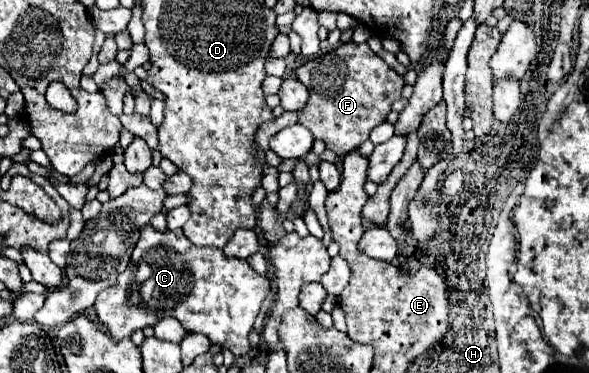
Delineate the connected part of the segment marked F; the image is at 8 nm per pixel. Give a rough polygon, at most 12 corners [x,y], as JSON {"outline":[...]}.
{"outline":[[367,43],[307,61],[299,123],[345,157],[405,85]]}

